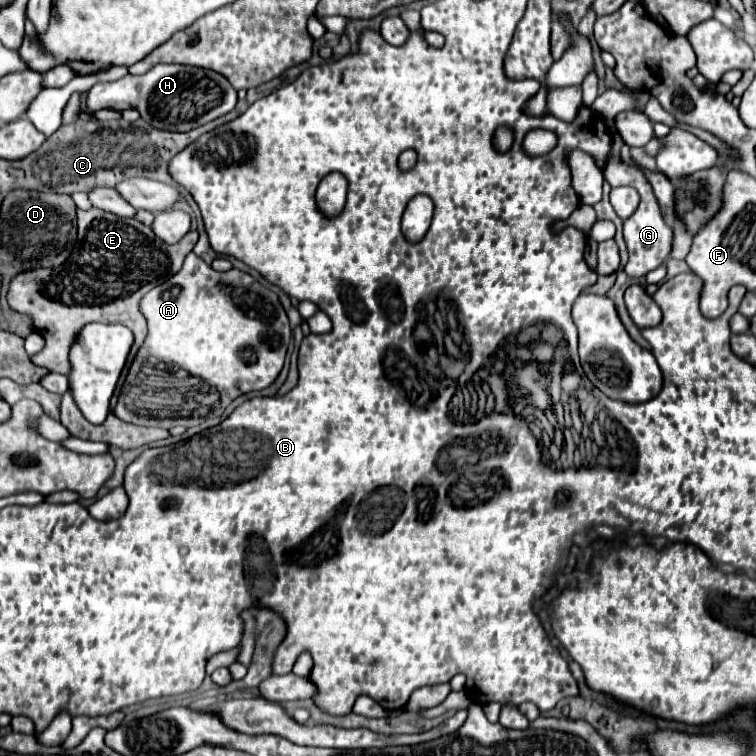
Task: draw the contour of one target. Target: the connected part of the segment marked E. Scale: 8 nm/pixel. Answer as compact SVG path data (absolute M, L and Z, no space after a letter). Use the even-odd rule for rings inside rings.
M96 207L84 211L78 209L78 239L74 243L74 253L70 253L68 261L64 261L58 269L32 269L26 273L18 273L18 277L12 279L10 289L8 289L8 305L24 315L32 317L34 329L44 337L44 349L36 355L32 355L34 365L44 367L48 371L54 373L70 373L70 363L68 363L68 351L70 345L74 341L74 335L80 331L80 325L92 323L92 321L142 321L144 315L138 309L140 299L160 283L160 279L168 279L174 273L180 271L184 257L194 249L198 241L198 233L190 231L182 241L178 241L176 245L168 245L160 239L156 239L156 235L152 235L152 231L136 221L136 219L126 219L126 217L118 217L114 213L106 213L100 211Z

